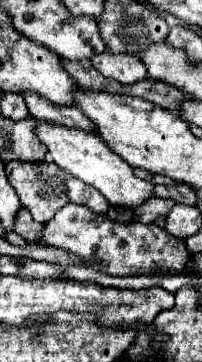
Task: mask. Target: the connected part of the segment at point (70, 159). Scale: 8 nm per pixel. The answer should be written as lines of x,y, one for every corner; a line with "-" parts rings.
37,121
35,135
47,147
47,155
55,165
59,165
61,169
69,171
71,175
75,175
83,183
95,187
111,205
135,209
145,199
153,197
153,193
151,193
153,191
153,183
135,177
133,167
127,165
119,155
111,153
111,149
107,149
107,145
95,133
81,131
81,129
69,129
69,127
57,125
57,123

